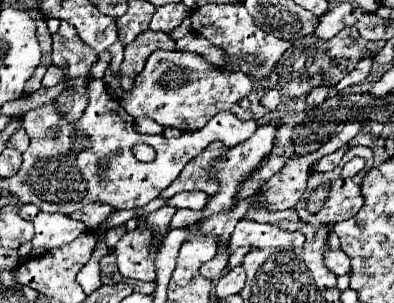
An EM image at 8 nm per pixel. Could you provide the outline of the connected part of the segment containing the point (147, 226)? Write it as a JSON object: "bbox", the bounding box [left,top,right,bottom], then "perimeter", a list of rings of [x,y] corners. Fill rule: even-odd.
{"bbox":[114,206,176,280],"perimeter":[[[162,206],[160,210],[142,216],[134,232],[126,232],[114,248],[118,270],[124,278],[134,280],[156,280],[154,272],[154,254],[162,244],[170,218],[176,208]]]}

